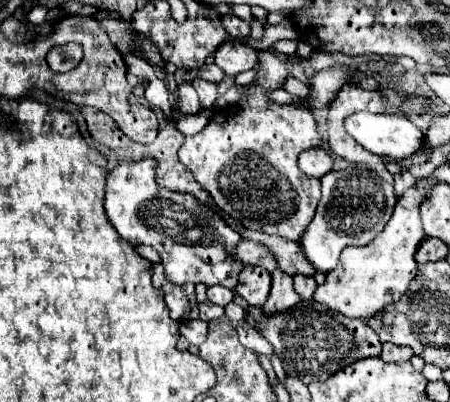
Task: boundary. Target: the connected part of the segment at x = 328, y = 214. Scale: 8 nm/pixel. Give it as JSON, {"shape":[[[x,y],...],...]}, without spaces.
{"shape":[[[351,166],[343,170],[331,170],[321,178],[323,196],[317,206],[317,214],[303,234],[303,250],[307,260],[319,270],[329,272],[337,266],[339,254],[345,246],[365,246],[375,238],[389,222],[397,196],[393,186],[365,166]]]}

